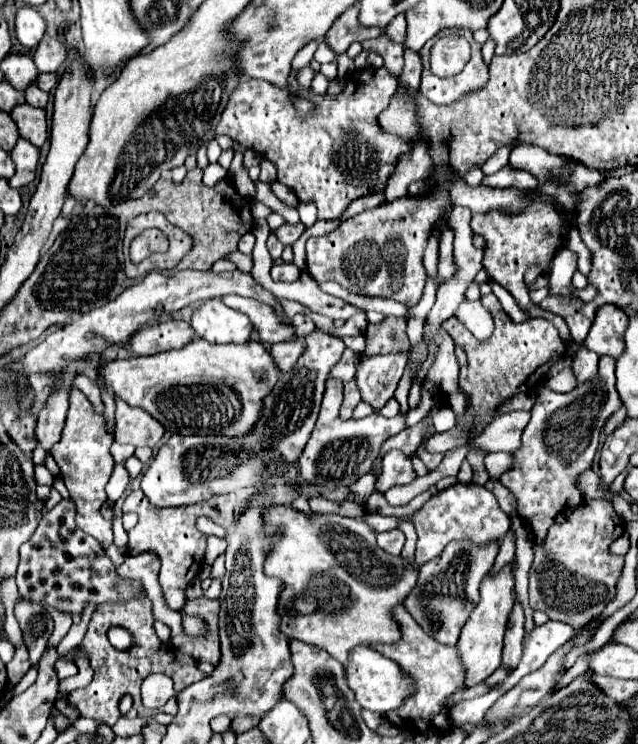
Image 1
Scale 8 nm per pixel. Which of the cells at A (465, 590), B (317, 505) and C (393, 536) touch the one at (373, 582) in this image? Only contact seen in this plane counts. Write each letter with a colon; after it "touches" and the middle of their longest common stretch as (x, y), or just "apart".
A: touches (413, 586)
B: touches (325, 513)
C: touches (382, 549)

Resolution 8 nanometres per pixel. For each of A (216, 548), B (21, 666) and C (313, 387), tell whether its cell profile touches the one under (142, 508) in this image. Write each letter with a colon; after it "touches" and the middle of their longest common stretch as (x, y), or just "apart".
A: touches (205, 548)
B: apart
C: touches (178, 505)

